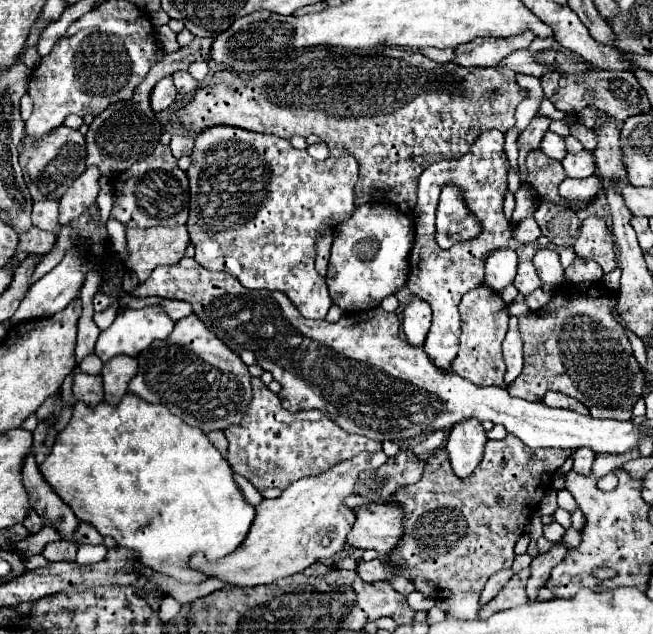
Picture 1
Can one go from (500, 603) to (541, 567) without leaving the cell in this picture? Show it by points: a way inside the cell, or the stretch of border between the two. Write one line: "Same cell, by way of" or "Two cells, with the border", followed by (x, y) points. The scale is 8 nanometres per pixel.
Two cells, with the border (529, 568), (530, 577), (528, 578), (526, 584), (526, 592), (529, 598), (529, 602)

